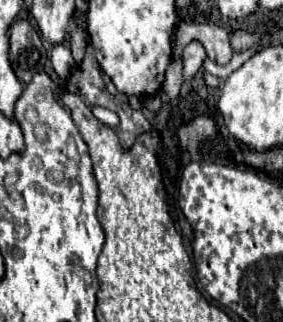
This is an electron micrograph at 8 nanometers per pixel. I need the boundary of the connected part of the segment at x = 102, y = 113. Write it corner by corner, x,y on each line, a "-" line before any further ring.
95,106
91,110
94,116
103,124
109,127
113,127
119,124
119,117
115,112
99,106

